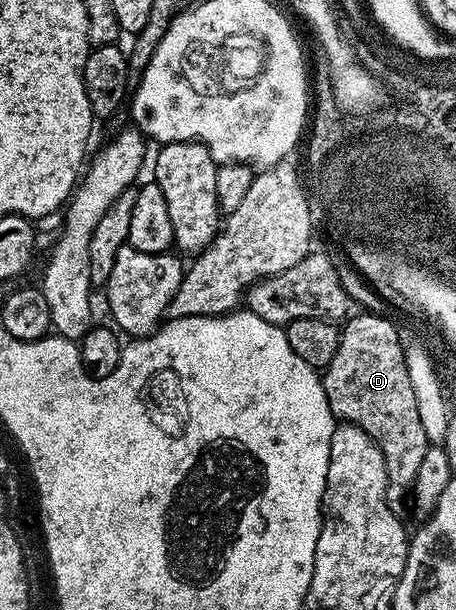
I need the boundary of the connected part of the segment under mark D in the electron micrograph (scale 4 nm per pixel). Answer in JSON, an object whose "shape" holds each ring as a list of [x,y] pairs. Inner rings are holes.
{"shape":[[[360,313],[349,316],[340,329],[340,342],[334,359],[322,371],[326,403],[330,403],[330,411],[337,422],[357,425],[370,435],[370,439],[382,451],[386,463],[386,503],[390,503],[390,511],[399,518],[413,504],[412,485],[416,482],[418,467],[426,456],[430,444],[426,431],[422,427],[422,419],[418,416],[418,399],[414,399],[414,387],[410,385],[410,375],[404,362],[405,346],[400,345],[400,333],[384,317],[376,313]]]}

